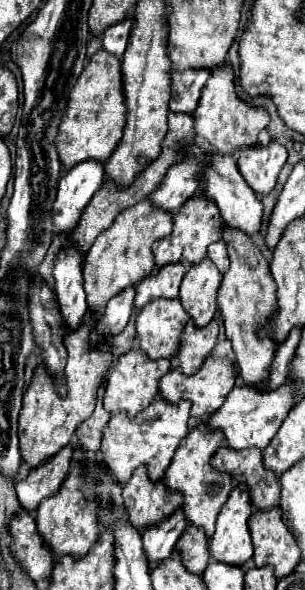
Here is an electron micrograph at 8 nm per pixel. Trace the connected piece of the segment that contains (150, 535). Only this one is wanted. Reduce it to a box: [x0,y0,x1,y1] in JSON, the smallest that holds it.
[142,509,186,569]

